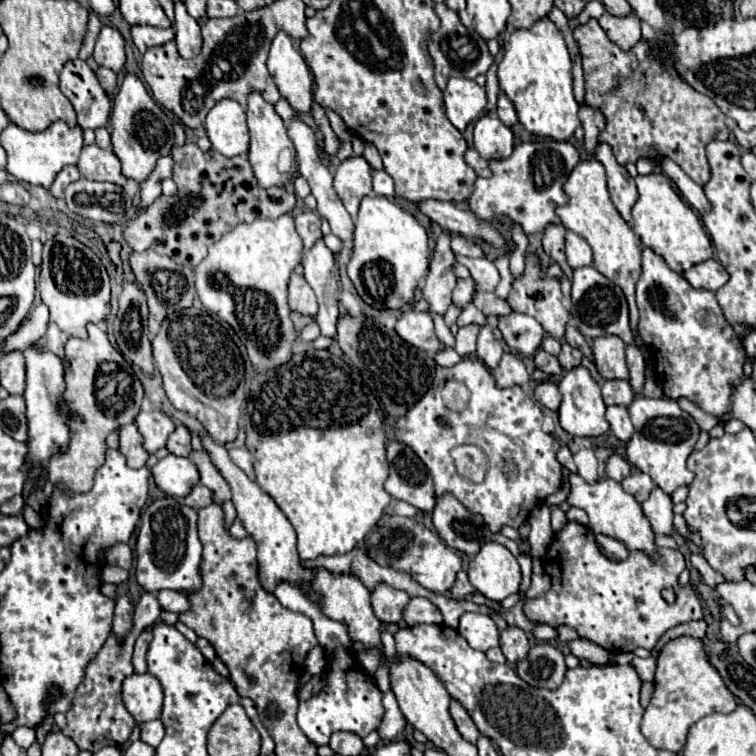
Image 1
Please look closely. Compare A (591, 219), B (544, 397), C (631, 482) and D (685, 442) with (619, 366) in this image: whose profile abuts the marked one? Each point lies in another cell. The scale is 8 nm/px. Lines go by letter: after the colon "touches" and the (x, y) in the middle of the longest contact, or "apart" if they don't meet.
A: touches (625, 362)
B: apart
C: apart
D: apart

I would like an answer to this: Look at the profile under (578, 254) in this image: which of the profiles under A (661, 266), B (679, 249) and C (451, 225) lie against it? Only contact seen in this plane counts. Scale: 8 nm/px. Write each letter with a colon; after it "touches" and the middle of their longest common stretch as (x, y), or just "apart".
A: apart
B: apart
C: apart

